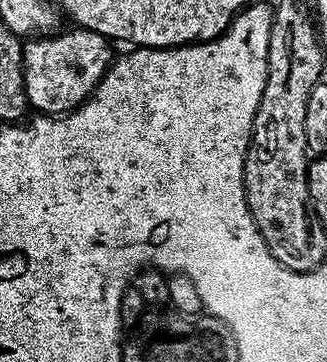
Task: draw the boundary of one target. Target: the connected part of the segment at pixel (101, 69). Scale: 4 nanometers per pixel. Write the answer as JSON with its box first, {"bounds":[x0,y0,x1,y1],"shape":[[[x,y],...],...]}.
{"bounds":[23,26,113,116],"shape":[[[76,26],[71,30],[40,34],[23,45],[26,98],[37,113],[63,116],[72,112],[91,96],[112,65],[113,41],[89,28]]]}

